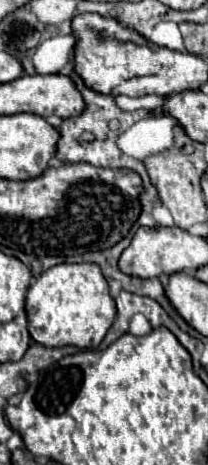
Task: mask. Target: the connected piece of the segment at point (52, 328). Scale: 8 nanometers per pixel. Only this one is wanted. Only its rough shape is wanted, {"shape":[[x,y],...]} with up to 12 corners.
{"shape":[[58,264],[26,294],[42,346],[98,348],[116,316],[98,264]]}

